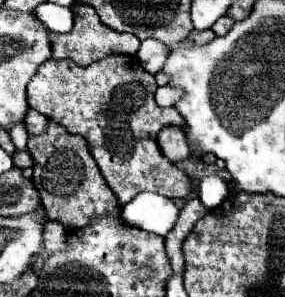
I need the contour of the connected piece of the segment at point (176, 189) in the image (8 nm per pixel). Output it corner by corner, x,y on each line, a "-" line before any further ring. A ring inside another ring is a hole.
118,54
92,62
86,68
74,64
72,60
46,60
28,84
28,106
48,118
54,118
70,134
80,134
88,142
88,148
98,168
102,170
102,176
106,178
122,206
144,190
162,194
172,200
186,198
192,192
190,178
160,152
156,142
156,136
164,126
184,126
184,120
176,108
160,108
154,102
156,88
158,86
154,76
140,66
136,56

